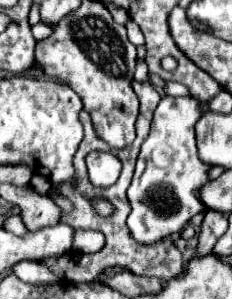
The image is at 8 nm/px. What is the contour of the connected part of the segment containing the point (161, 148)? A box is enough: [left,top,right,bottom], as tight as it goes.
[128,95,210,243]

